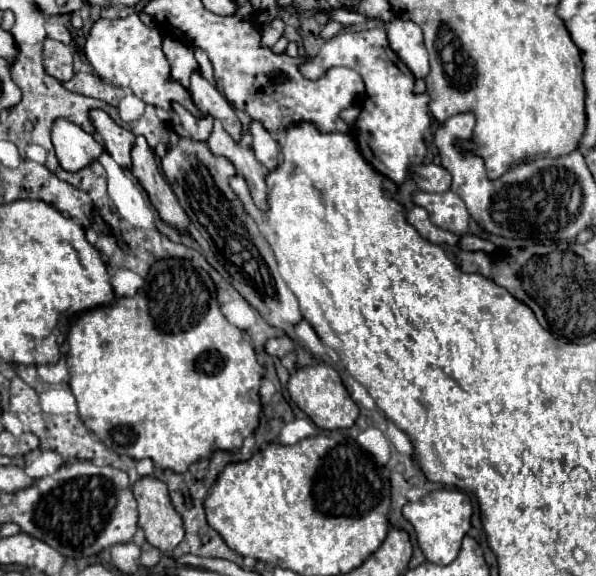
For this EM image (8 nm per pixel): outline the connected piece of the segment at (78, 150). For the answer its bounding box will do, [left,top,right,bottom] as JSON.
[51,119,103,171]

